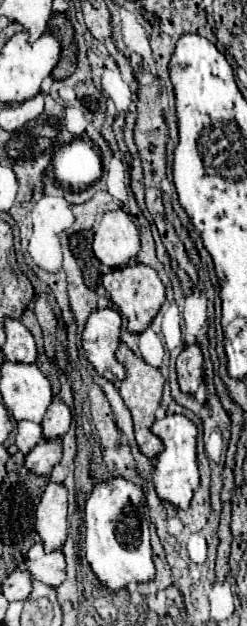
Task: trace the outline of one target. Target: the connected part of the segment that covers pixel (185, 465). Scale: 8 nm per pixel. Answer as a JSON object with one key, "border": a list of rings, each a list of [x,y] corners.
{"border":[[[166,414],[164,418],[158,418],[152,424],[152,432],[164,442],[164,452],[158,456],[158,462],[154,466],[156,492],[162,500],[172,502],[174,506],[178,506],[182,510],[188,510],[190,500],[192,500],[196,488],[200,486],[200,468],[198,468],[198,456],[196,456],[198,428],[184,414]]]}

